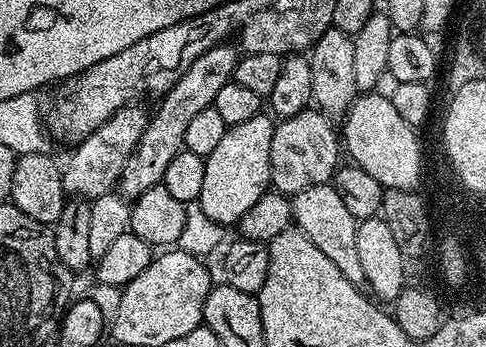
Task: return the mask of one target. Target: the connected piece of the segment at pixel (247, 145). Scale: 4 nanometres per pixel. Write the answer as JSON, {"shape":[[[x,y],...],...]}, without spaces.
{"shape":[[[261,112],[253,116],[253,120],[245,120],[245,124],[229,126],[217,148],[213,148],[205,160],[205,181],[199,204],[210,220],[223,227],[231,228],[238,224],[245,212],[249,212],[249,208],[253,208],[253,204],[257,204],[271,186],[269,148],[273,144],[276,123],[270,122],[266,115]]]}

